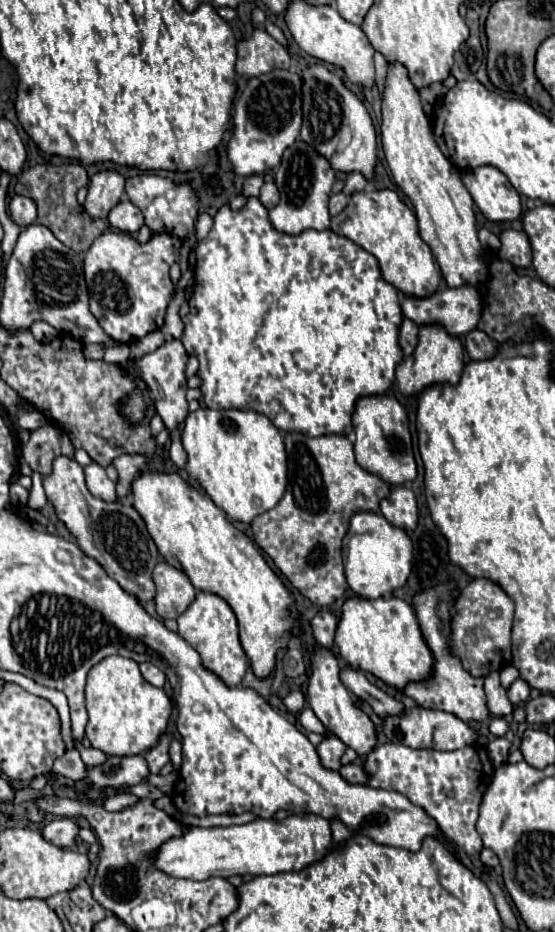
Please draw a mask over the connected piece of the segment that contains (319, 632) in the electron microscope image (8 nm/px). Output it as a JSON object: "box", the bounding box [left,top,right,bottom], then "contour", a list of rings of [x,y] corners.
{"box":[311,611,339,655],"contour":[[[319,611],[313,621],[311,621],[311,629],[313,629],[313,639],[319,647],[331,651],[333,655],[337,655],[335,649],[335,631],[337,631],[339,619],[331,613],[331,611]]]}

